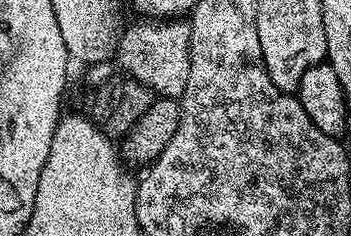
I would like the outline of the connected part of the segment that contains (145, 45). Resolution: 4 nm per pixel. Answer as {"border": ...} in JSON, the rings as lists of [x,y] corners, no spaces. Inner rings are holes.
{"border":[[[138,19],[135,25],[127,24],[121,30],[116,50],[116,65],[125,76],[144,83],[150,92],[158,97],[180,99],[184,87],[188,87],[188,67],[190,66],[190,23],[186,19]]]}

